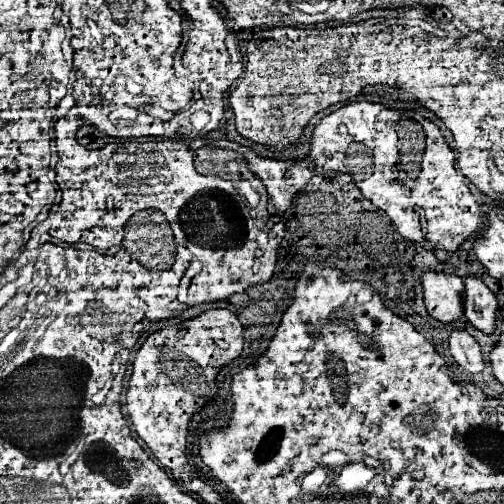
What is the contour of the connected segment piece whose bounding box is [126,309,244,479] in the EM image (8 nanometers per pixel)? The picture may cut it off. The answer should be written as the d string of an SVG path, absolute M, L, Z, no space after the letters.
M208 309L192 319L186 319L180 323L180 329L176 325L164 327L160 331L154 331L146 337L142 347L136 351L132 375L128 381L126 391L126 409L130 415L130 421L140 435L140 439L148 445L148 449L154 453L158 463L170 473L180 479L186 469L186 431L188 431L188 419L196 409L200 409L206 401L210 401L216 395L216 375L222 365L230 363L242 353L242 325L238 317L228 309Z

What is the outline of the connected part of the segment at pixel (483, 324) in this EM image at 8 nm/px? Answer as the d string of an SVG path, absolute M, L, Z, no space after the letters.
M474 275L464 277L464 289L466 289L464 315L482 333L492 333L496 321L496 309L498 309L498 301L494 293L482 283L480 277Z

